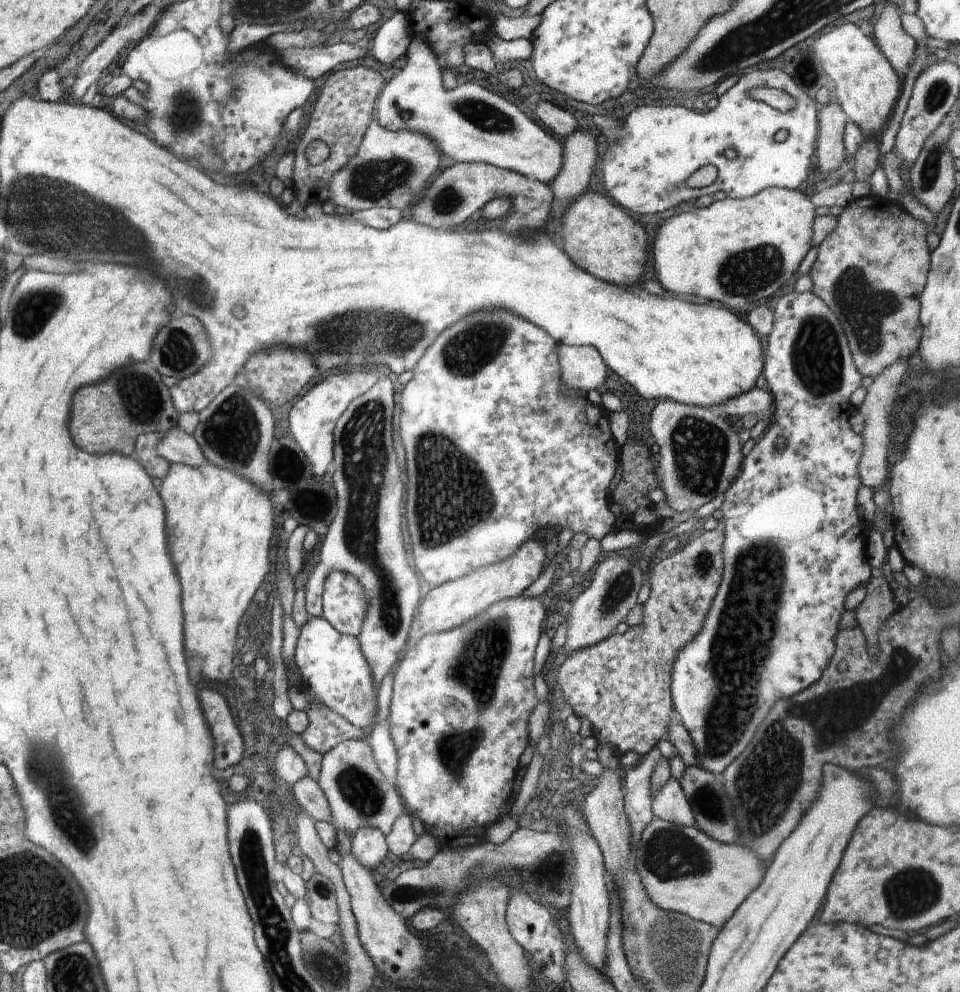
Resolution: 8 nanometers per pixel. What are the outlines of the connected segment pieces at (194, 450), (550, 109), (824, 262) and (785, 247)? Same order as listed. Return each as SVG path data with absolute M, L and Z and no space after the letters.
M179 426L166 431L166 436L158 442L157 452L170 464L183 464L190 468L200 468L207 461L193 435Z
M542 100L536 106L536 116L540 118L542 126L546 125L546 128L552 130L552 134L556 134L556 136L567 138L576 132L576 128L580 127L574 115L550 101Z
M868 194L865 197L853 198L837 216L838 222L836 228L828 233L821 242L818 248L818 255L812 265L808 276L812 278L812 292L819 296L830 310L836 315L836 318L842 324L844 329L850 352L854 361L856 370L860 372L860 376L878 378L885 368L888 368L894 362L902 362L902 360L909 360L918 351L920 338L922 336L922 325L920 324L920 308L921 308L921 294L927 283L927 274L930 270L931 252L928 249L927 234L931 230L928 224L922 220L912 217L910 212L907 212L898 202L894 202L889 198L881 198Z
M780 187L765 188L750 198L726 197L705 208L695 206L690 212L680 212L666 219L658 228L656 240L652 244L658 280L662 288L672 293L722 302L732 306L732 310L758 300L765 303L779 294L808 254L814 238L813 222L818 214L818 208L810 197L798 189Z

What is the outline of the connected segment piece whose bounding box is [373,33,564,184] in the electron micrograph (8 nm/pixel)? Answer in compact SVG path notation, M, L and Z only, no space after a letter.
M416 33L411 37L411 43L405 52L404 61L400 64L400 70L389 82L385 81L384 88L376 100L373 116L386 130L412 130L426 134L428 138L432 138L432 142L442 154L446 154L457 163L491 164L547 184L550 184L562 170L563 144L557 142L542 126L528 118L516 105L478 84L460 84L452 90L444 88L441 68L436 62L432 48Z

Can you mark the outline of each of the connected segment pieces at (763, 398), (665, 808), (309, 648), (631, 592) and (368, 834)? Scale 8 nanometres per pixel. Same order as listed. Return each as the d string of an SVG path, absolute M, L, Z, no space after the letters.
M754 387L736 398L730 398L726 402L722 402L720 406L715 407L724 416L744 416L745 414L755 414L758 420L772 418L774 414L775 404L774 396L769 391L764 391Z
M668 780L651 801L653 816L678 826L696 827L692 808L678 780Z
M324 617L309 618L300 628L294 662L298 666L302 688L308 690L320 704L340 714L356 728L370 729L377 712L377 690L358 637L340 634Z
M620 556L599 559L596 563L590 586L574 600L566 622L568 624L567 637L559 655L572 654L576 650L600 644L606 638L614 635L614 630L620 622L625 622L628 612L638 604L636 602L644 578L642 570L636 560L627 560Z
M372 827L360 828L348 843L356 860L372 872L383 862L390 849L382 832Z

